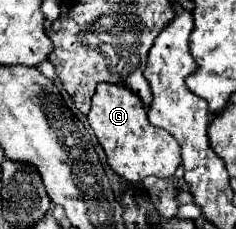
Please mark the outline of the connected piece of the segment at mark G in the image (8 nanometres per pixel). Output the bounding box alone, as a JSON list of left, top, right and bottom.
[87,83,181,183]

